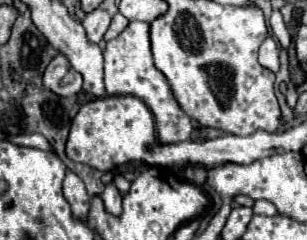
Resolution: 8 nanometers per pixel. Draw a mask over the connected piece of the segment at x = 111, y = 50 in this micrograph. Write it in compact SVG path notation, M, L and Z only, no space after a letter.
M129 22L129 26L113 40L107 42L105 48L105 88L107 94L129 94L143 100L155 116L159 140L173 144L187 140L191 134L191 120L179 108L175 98L171 96L171 88L167 78L155 68L153 54L151 54L151 36L149 36L149 22Z

